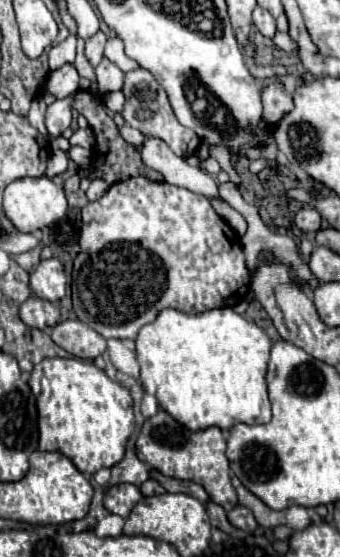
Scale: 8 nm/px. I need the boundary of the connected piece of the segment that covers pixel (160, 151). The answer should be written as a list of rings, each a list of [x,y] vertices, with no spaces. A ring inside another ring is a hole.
[[[146,138],[142,144],[142,160],[146,166],[158,170],[168,184],[182,186],[194,194],[206,198],[218,198],[218,182],[196,166],[190,166],[186,158],[170,152],[168,144],[158,138]]]

